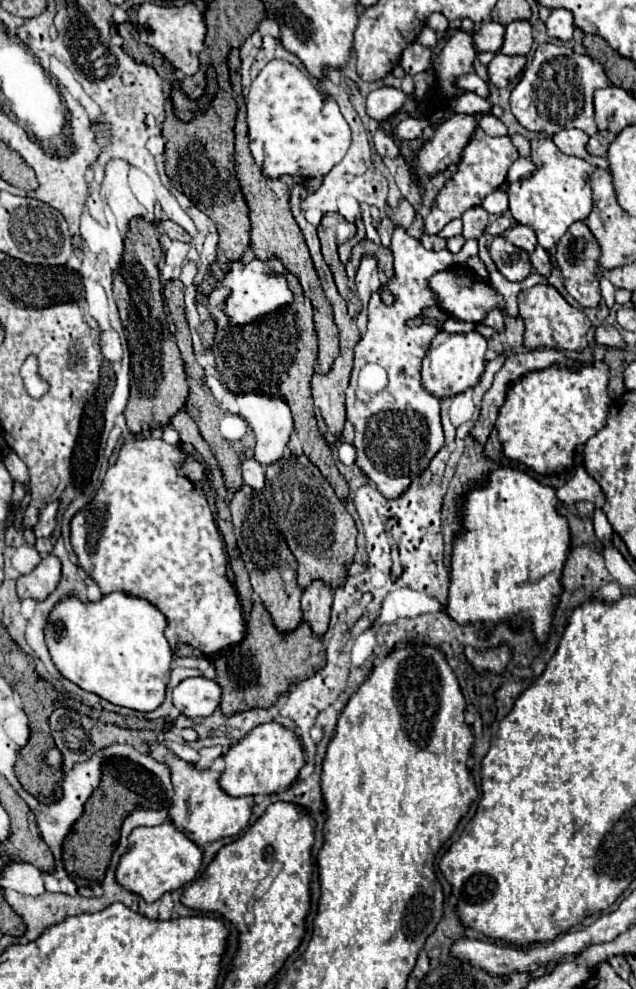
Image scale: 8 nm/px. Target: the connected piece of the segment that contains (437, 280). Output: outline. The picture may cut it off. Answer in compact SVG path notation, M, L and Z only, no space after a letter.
M452 266L440 274L434 274L430 278L430 286L438 296L438 304L440 308L450 314L456 320L464 320L464 322L482 322L486 318L486 314L492 308L504 308L504 300L502 296L486 282L480 282L466 266Z

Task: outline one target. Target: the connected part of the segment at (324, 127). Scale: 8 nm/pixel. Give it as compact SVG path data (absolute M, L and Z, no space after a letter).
M272 60L262 68L262 72L250 86L246 108L248 108L250 150L262 174L268 178L276 180L280 176L302 176L302 178L326 176L332 170L332 166L344 158L350 146L350 126L344 122L344 116L340 114L338 102L330 94L318 90L308 76L304 76L294 64L286 60Z

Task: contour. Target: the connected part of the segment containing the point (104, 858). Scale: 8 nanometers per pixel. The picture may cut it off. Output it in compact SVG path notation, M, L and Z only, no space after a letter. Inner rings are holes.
M116 744L106 750L106 754L128 754L126 758L108 758L104 762L104 778L100 782L100 790L86 802L84 814L80 822L72 828L74 834L70 834L68 842L64 844L64 866L66 872L78 886L90 888L88 882L100 882L106 876L114 846L120 840L120 828L128 814L132 814L136 808L142 810L162 810L172 806L172 792L170 790L170 772L164 764L156 762L150 754L140 754L132 746Z

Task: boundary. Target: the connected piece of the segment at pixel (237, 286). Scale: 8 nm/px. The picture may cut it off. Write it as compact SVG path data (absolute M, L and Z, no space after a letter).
M252 260L250 264L242 264L240 262L232 262L230 272L218 282L218 286L228 286L232 288L230 298L226 300L226 314L230 316L230 324L246 324L246 322L254 322L256 318L270 314L272 310L290 304L292 302L292 292L286 286L286 278L284 276L272 276L272 272L280 272L284 274L284 266L278 260Z

